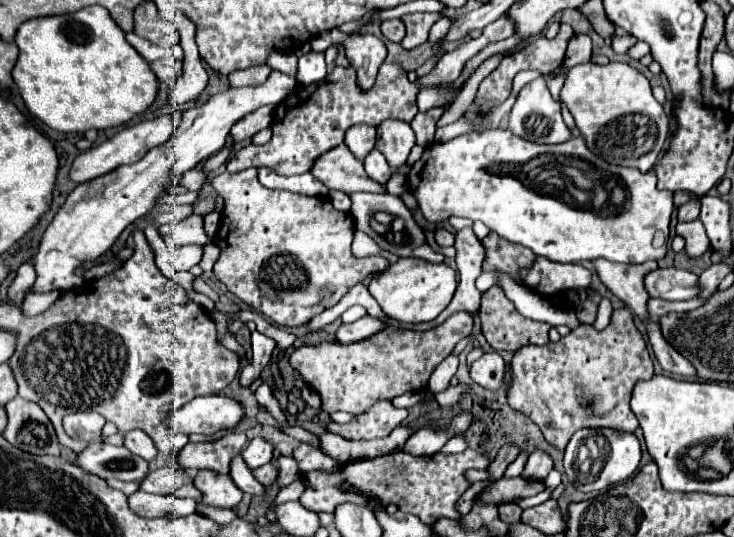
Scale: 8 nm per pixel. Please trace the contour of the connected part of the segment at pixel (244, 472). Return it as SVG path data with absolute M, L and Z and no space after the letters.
M236 454L236 456L232 458L232 462L230 462L230 478L234 480L234 484L236 484L242 492L246 492L246 494L250 494L250 496L260 496L260 498L266 496L266 494L264 494L264 486L252 476L250 468L248 468L246 462L240 458L240 454Z

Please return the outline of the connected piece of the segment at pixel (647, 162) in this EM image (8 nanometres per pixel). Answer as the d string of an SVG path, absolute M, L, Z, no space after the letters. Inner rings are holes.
M586 62L568 72L560 100L574 116L590 152L610 164L632 166L640 172L652 170L668 136L668 116L652 96L644 74L624 62L610 62L606 66Z

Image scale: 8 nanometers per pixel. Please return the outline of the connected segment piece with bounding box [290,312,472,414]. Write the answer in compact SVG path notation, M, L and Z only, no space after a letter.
M466 312L452 314L444 324L438 328L426 330L426 332L412 332L412 330L400 330L400 328L386 328L374 334L374 338L364 338L362 342L354 344L338 344L338 342L320 342L320 344L304 344L296 348L290 356L290 364L294 370L304 378L304 382L320 394L322 398L322 410L324 412L366 412L374 402L380 400L392 400L394 396L406 394L406 392L424 392L428 388L428 378L434 372L434 368L452 352L456 342L460 342L464 336L472 332L472 318Z

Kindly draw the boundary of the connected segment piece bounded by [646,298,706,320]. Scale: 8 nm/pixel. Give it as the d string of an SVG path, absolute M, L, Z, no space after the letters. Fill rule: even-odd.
M650 298L648 300L648 314L652 320L658 320L660 316L668 314L668 312L690 312L698 306L702 306L706 300L684 300L684 302L670 302L670 300L662 300L662 298Z

